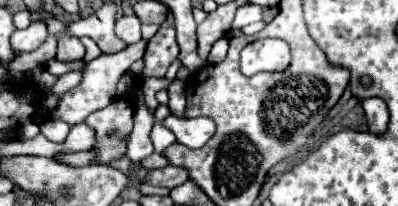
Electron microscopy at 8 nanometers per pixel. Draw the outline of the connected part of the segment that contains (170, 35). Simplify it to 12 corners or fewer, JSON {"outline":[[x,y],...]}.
{"outline":[[174,27],[148,41],[146,77],[164,77],[178,59]]}

